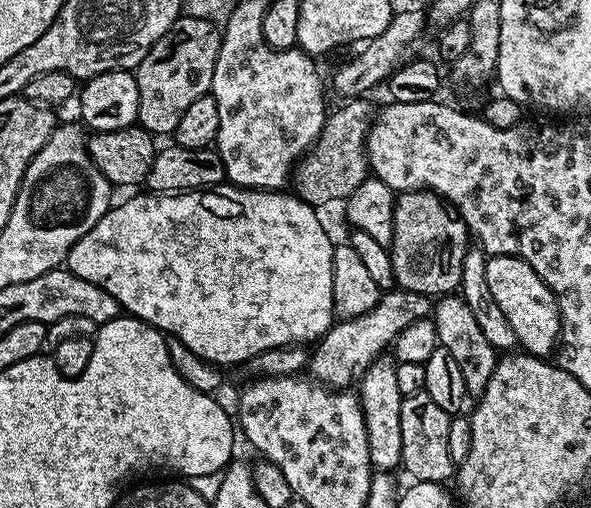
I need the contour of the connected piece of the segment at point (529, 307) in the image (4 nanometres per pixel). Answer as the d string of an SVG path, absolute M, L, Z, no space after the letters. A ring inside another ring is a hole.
M490 256L487 259L487 286L491 286L491 295L495 302L499 302L499 310L507 314L507 322L511 322L511 330L515 330L518 345L530 356L548 357L559 344L561 315L555 294L545 285L543 278L539 278L530 264L518 256Z

